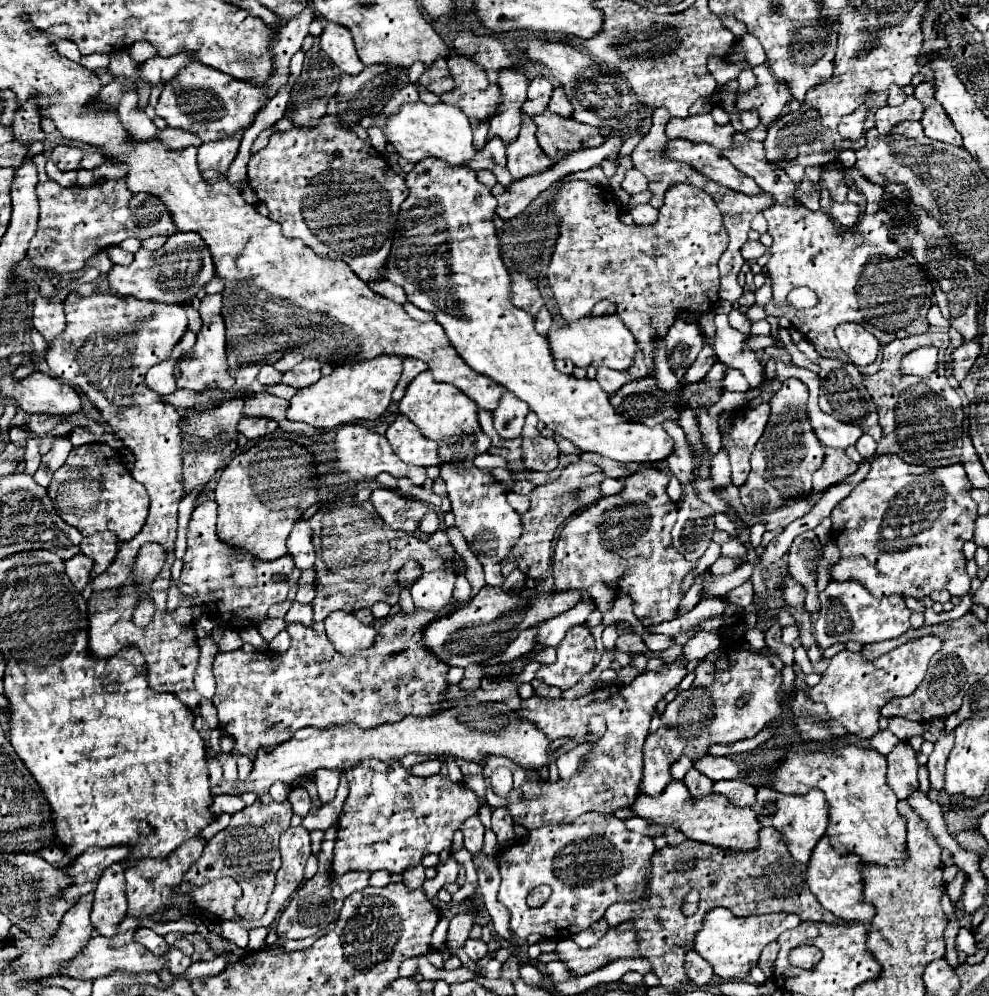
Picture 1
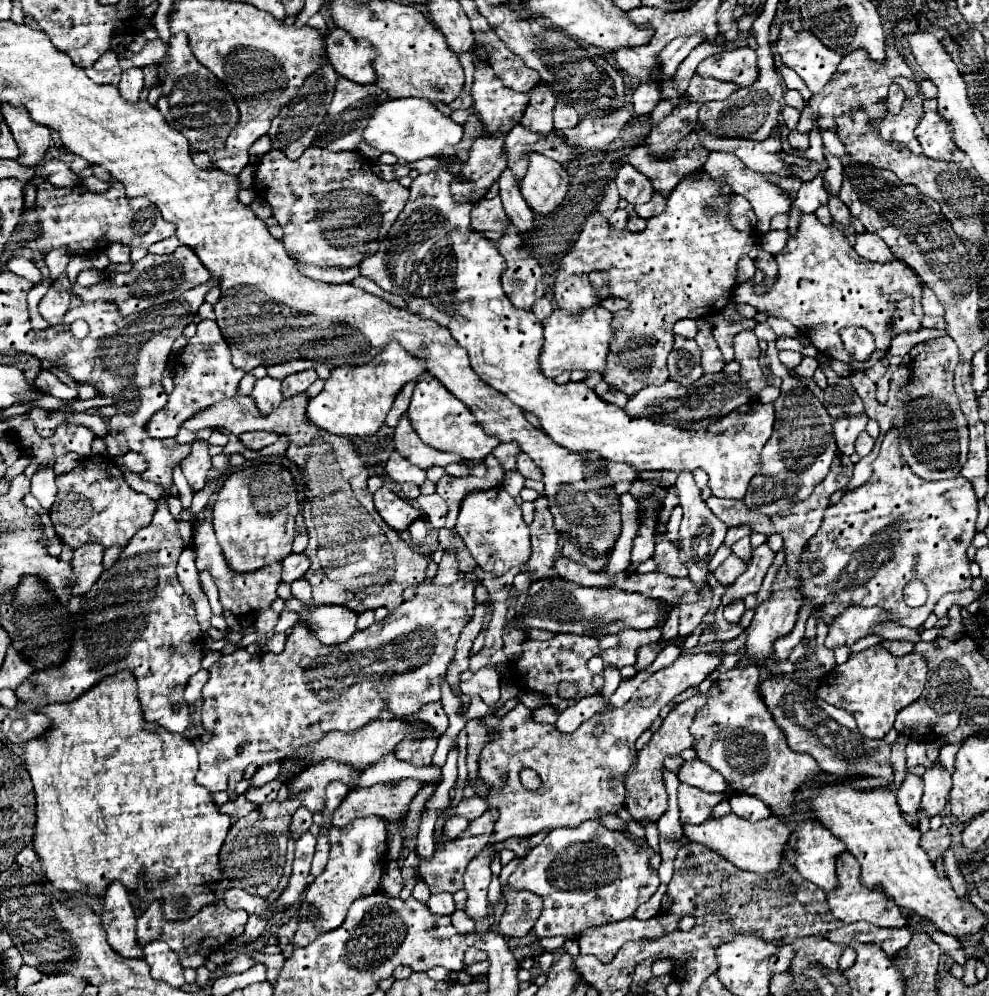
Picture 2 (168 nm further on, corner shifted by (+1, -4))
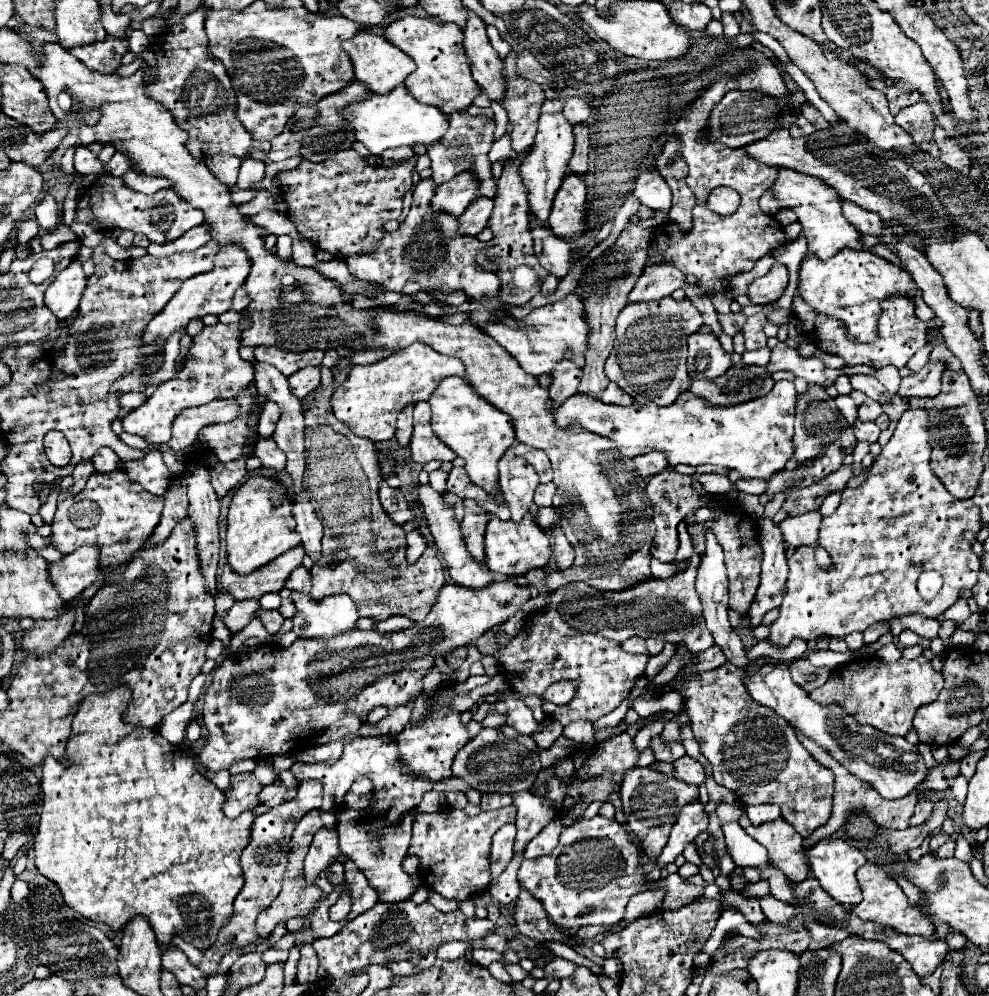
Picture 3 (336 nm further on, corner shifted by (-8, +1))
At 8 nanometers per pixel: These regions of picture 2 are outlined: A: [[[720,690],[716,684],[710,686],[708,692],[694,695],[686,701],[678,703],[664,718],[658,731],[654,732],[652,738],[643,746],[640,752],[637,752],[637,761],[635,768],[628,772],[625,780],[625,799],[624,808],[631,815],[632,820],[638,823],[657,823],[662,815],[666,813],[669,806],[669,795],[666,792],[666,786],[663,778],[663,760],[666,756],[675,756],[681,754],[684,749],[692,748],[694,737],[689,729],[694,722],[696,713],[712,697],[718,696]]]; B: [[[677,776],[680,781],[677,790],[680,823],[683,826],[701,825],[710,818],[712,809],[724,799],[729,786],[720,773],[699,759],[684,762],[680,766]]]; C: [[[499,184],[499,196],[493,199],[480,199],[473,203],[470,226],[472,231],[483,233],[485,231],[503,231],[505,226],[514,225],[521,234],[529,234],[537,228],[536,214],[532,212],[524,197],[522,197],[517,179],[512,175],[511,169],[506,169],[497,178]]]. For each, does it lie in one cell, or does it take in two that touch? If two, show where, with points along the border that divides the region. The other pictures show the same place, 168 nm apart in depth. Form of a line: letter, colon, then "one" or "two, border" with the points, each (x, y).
A: one
B: two, border (680, 784), (682, 782), (691, 784), (706, 792), (725, 793)
C: two, border (499, 195), (503, 211), (511, 223)

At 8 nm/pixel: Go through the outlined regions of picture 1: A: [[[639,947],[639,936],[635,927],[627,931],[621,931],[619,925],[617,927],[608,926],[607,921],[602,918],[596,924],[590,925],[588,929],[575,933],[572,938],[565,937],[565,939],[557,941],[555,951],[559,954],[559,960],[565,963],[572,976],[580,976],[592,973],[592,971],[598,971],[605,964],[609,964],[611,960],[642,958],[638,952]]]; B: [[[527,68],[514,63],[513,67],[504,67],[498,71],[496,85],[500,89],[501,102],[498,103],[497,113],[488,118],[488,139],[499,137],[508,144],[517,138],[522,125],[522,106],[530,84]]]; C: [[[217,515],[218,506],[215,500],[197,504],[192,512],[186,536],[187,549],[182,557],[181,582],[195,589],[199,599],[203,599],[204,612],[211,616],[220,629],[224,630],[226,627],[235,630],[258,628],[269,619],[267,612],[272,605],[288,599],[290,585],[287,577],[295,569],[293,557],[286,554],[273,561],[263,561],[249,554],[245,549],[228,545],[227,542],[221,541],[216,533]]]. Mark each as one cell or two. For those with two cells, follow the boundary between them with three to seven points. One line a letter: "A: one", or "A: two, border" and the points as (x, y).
A: two, border (608, 926), (603, 935), (590, 947), (581, 948), (572, 940), (572, 937)
B: one
C: one

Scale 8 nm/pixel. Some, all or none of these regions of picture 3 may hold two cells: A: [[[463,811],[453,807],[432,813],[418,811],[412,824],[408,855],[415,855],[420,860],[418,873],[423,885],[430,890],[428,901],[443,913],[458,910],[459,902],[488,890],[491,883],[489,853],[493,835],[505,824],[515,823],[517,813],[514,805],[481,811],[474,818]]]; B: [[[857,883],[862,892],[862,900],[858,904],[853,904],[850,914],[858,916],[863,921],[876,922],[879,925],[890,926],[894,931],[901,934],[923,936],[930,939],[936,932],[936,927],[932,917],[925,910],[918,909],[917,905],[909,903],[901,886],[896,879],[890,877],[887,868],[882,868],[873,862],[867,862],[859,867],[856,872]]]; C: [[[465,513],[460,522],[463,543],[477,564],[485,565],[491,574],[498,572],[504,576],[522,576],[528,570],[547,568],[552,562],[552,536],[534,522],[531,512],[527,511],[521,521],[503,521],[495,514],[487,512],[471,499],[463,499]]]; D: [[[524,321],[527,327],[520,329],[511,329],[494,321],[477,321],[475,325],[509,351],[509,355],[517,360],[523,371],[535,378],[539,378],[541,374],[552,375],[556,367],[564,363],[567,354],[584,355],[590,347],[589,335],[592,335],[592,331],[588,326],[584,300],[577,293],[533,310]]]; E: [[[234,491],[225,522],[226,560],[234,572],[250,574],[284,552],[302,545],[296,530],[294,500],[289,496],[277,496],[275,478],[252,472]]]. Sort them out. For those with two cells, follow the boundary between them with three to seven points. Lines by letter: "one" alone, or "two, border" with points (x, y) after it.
A: two, border (430, 891), (437, 891), (444, 897), (459, 901)
B: one
C: two, border (490, 513), (483, 534), (484, 562)
D: one
E: one

